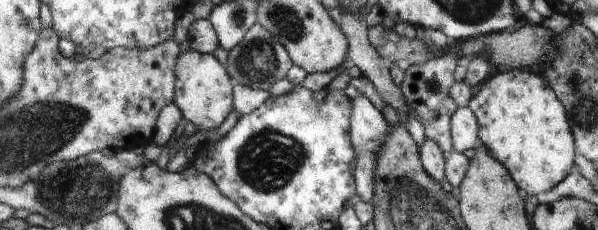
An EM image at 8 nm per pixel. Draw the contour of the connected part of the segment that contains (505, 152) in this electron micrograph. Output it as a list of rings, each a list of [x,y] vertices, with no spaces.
[[[512,68],[488,79],[467,106],[476,117],[479,138],[487,151],[507,168],[527,196],[554,189],[572,169],[574,139],[566,113],[546,80],[526,69]]]

